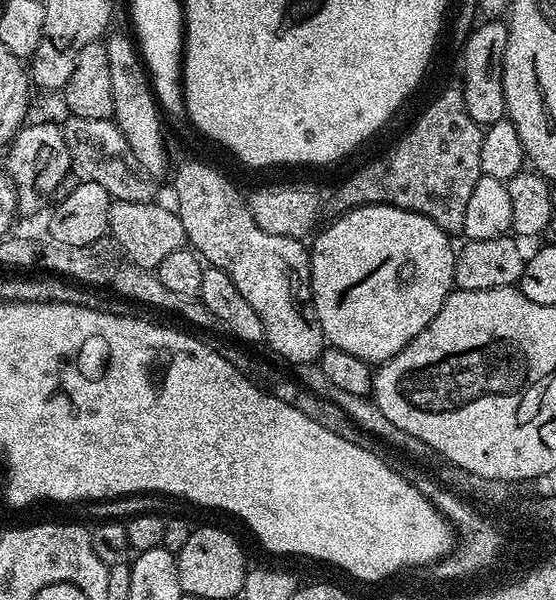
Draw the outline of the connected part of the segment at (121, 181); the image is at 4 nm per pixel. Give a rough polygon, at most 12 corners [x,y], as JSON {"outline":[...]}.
{"outline":[[113,118],[61,124],[79,180],[149,203],[155,180]]}

